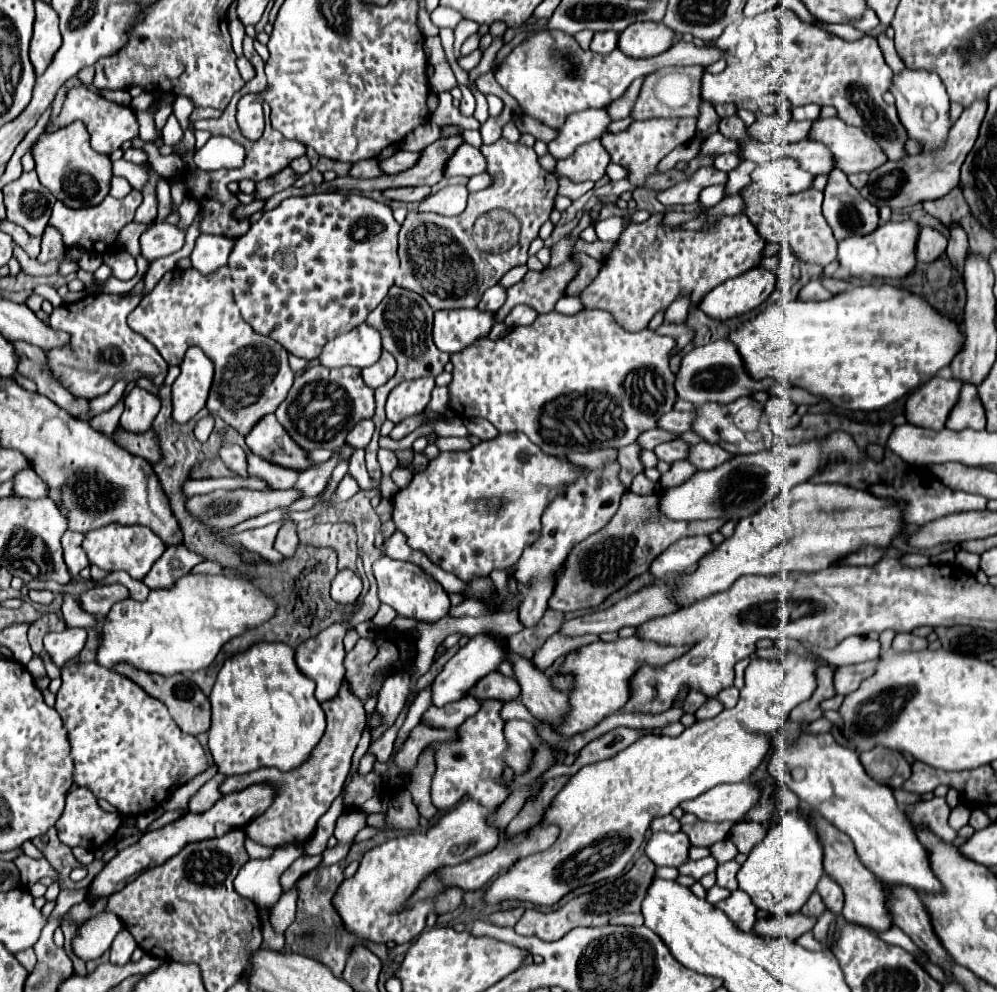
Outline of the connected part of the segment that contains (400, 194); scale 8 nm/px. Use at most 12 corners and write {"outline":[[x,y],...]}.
{"outline":[[430,187],[386,189],[386,199],[422,201]]}

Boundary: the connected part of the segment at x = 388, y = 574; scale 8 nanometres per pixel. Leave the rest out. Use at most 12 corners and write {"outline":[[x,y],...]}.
{"outline":[[380,557],[378,597],[398,615],[436,623],[448,593],[418,565]]}

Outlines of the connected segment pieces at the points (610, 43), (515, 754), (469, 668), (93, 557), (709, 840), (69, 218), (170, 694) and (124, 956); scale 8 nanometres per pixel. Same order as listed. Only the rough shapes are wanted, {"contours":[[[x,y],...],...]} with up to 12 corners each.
{"contours":[[[614,31],[594,33],[590,49],[610,53],[618,45]],[[506,721],[506,765],[526,771],[538,745],[534,725]],[[474,635],[432,683],[432,705],[458,701],[502,663],[502,647]],[[110,523],[82,543],[92,565],[142,579],[166,551],[144,525]],[[684,813],[690,845],[710,847],[730,835],[734,823],[708,823]],[[142,195],[96,207],[56,201],[48,225],[66,247],[108,253],[134,221]],[[114,665],[162,701],[190,735],[210,729],[210,701],[184,675]],[[122,929],[110,947],[110,963],[126,965],[136,949]]]}

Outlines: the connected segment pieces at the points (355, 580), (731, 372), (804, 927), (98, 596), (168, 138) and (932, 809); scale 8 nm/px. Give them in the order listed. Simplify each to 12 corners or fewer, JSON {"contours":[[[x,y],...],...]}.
{"contours":[[[350,569],[332,581],[336,603],[354,603],[362,593],[360,577]],[[730,341],[692,349],[680,399],[728,405],[756,381]],[[802,913],[758,919],[752,933],[768,939],[798,939],[814,927]],[[100,585],[80,595],[78,605],[106,615],[128,597],[124,585]],[[170,115],[162,127],[162,141],[176,147],[182,141],[178,119]],[[934,797],[904,811],[914,825],[926,825],[944,841],[958,831],[948,825],[950,807]]]}

